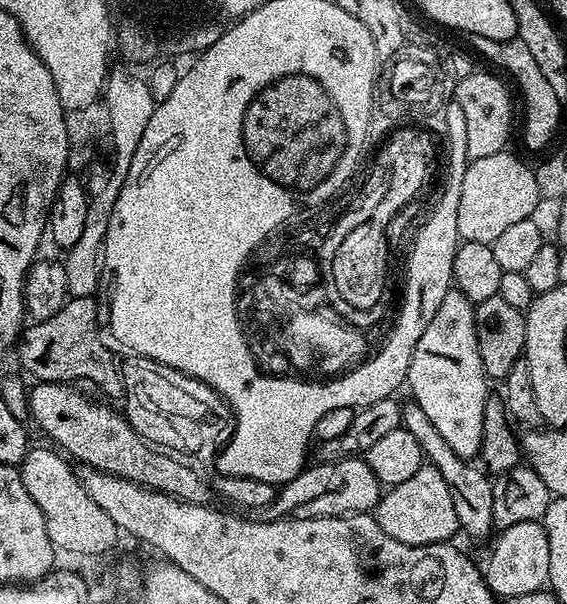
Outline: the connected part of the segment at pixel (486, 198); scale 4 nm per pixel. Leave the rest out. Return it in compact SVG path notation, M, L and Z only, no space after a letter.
M508 150L491 153L491 157L479 157L466 166L463 173L463 189L459 189L458 236L466 243L493 244L511 225L530 218L537 203L542 202L536 173L517 155Z

